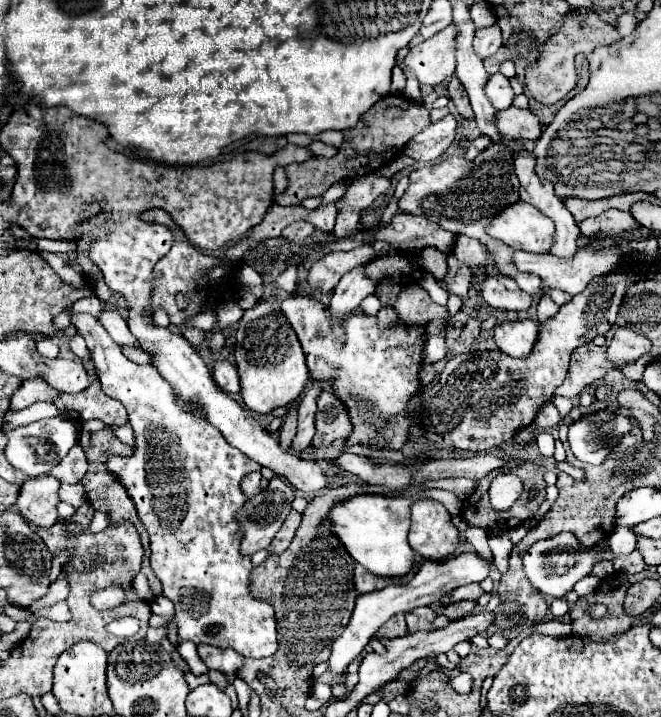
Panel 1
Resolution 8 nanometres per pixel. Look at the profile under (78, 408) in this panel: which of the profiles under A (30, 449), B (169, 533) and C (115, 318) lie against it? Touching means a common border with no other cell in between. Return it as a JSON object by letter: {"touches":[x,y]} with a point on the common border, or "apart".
{"A":{"touches":[70,418]},"B":{"touches":[107,394]},"C":"apart"}

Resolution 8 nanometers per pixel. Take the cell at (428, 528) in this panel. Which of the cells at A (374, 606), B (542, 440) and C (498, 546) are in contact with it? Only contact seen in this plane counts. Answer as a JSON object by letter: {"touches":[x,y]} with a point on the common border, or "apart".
{"A":{"touches":[436,560]},"B":"apart","C":"apart"}

